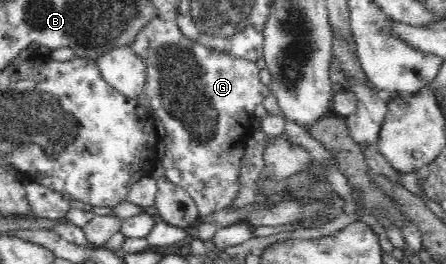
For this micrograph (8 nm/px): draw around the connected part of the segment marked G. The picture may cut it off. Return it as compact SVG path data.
M175 17L153 18L139 30L130 46L147 63L144 93L167 131L160 156L166 178L187 190L201 215L207 216L229 207L241 190L239 171L245 158L246 142L255 128L255 109L271 94L270 88L259 79L260 69L256 62L217 49L211 50L187 38L178 27Z

